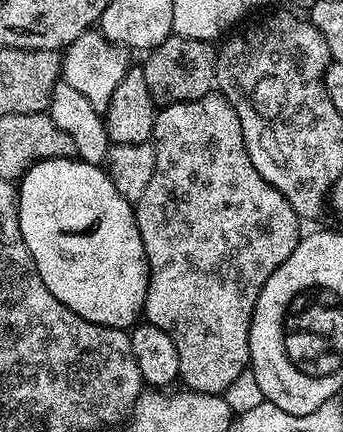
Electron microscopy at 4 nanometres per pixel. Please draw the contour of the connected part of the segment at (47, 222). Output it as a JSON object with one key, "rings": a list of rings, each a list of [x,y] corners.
{"rings":[[[43,160],[38,162],[18,184],[20,229],[22,238],[46,282],[46,290],[74,314],[91,324],[107,328],[131,329],[141,319],[148,289],[148,259],[138,234],[133,205],[118,190],[103,167],[86,161]]]}

